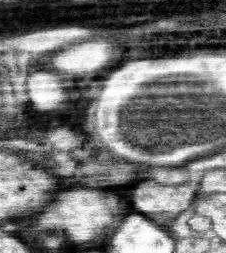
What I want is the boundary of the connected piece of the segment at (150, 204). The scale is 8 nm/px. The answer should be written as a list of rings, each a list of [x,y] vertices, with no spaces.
[[[153,180],[142,181],[132,192],[130,200],[136,210],[148,214],[168,214],[170,218],[178,216],[192,204],[194,194],[194,181],[178,185],[158,184]]]

